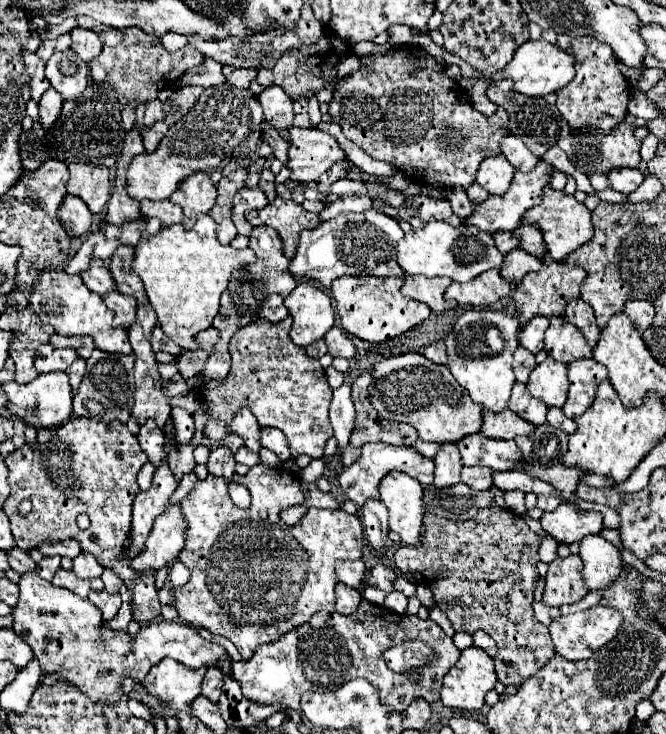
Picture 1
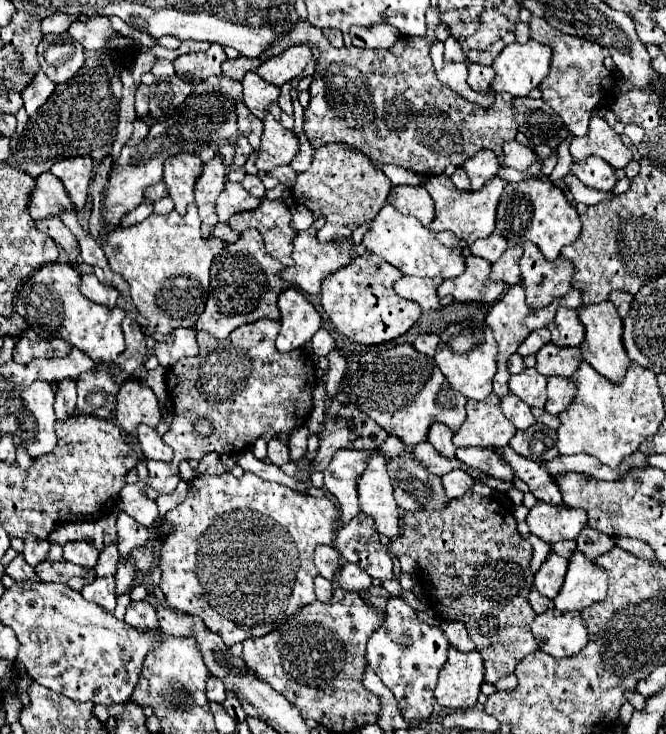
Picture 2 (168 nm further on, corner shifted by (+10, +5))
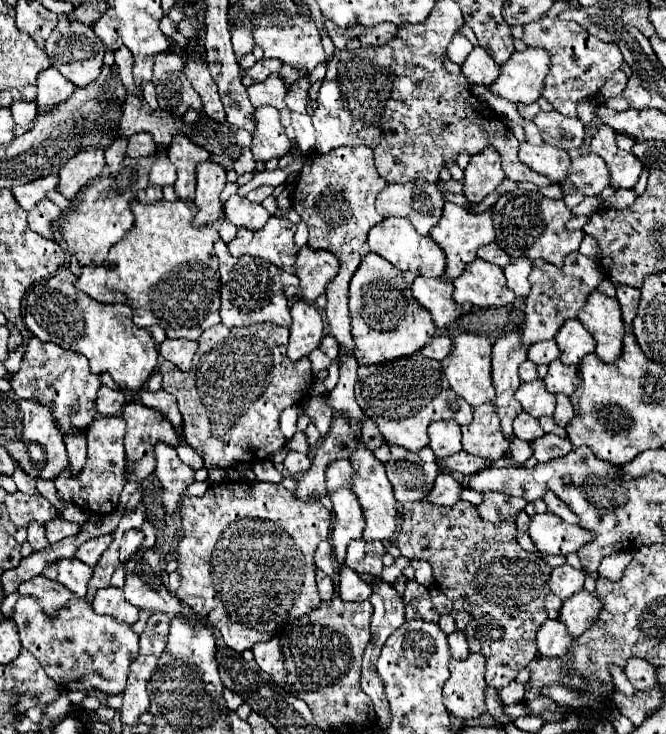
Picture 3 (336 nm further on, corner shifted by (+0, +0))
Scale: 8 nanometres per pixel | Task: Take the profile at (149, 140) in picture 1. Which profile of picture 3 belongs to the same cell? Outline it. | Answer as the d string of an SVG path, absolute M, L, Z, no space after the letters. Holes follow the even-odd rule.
M138 132L128 138L128 150L126 156L130 158L140 158L140 156L150 156L154 150L158 150L158 144L148 132Z

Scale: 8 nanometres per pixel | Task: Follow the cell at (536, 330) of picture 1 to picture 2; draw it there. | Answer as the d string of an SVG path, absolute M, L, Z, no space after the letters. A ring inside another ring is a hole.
M542 327L542 329L536 329L536 331L532 331L532 335L528 335L528 339L524 339L524 343L520 345L520 349L518 349L518 353L522 355L522 357L526 357L526 355L536 355L544 345L548 345L550 343L550 331L546 329L546 327Z

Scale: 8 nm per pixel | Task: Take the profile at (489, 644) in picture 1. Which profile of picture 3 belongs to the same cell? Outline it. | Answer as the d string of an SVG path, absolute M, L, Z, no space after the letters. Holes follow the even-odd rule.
M456 630L448 636L448 642L450 642L450 652L456 660L462 660L470 654L468 650L468 640L466 640L466 634L462 630Z

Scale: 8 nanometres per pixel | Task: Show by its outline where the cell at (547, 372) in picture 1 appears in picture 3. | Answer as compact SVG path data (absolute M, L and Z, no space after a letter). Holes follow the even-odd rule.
M536 378L532 382L520 384L520 388L516 390L516 400L534 418L542 418L542 416L552 416L552 412L554 412L554 400L556 398L554 398L552 392L546 392L544 380Z

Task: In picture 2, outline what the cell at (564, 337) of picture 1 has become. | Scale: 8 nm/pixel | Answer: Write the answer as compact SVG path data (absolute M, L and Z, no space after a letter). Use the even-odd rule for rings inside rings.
M544 345L536 355L536 371L544 377L570 377L576 367L582 361L582 353L578 347L564 349L564 347L552 347Z

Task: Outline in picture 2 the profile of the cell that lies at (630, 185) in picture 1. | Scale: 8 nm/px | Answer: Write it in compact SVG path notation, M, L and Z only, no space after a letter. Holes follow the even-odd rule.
M586 157L582 161L572 163L570 169L586 187L590 189L598 189L598 191L610 191L616 185L616 177L614 177L614 169L608 167L608 163L604 163L604 159L600 157Z

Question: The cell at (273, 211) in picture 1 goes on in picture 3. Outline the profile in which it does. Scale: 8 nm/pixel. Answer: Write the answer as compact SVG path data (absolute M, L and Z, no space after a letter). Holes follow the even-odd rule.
M270 216L270 220L260 230L238 228L238 234L228 244L234 256L250 254L270 260L286 272L296 272L296 244L294 244L296 224L282 216Z

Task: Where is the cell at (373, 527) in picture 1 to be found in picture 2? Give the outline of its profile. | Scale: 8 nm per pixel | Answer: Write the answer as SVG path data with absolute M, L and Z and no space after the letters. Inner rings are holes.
M358 513L356 519L338 529L334 549L344 561L362 567L370 577L380 581L394 579L392 557L378 541L376 529L372 527L372 519L368 519L368 515Z

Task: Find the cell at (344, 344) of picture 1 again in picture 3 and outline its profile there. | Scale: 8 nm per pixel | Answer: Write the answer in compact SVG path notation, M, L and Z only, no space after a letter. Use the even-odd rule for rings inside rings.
M324 336L324 340L322 340L322 344L320 344L320 350L330 358L330 360L334 360L336 356L338 356L338 342L334 340L334 336Z

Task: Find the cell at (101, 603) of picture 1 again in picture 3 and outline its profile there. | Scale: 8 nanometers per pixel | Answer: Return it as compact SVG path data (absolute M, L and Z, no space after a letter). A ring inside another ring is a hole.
M116 586L98 590L96 596L94 596L94 600L92 600L92 608L98 614L114 616L116 620L122 620L126 624L134 624L138 620L138 608L134 608L122 596L122 588L116 588Z

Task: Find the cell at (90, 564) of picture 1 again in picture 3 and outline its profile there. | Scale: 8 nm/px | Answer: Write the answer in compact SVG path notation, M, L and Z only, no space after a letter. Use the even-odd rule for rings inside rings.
M106 534L106 536L98 536L98 538L92 538L92 540L86 540L86 542L78 548L76 558L82 560L84 564L88 564L88 566L94 568L94 566L98 564L98 560L100 560L102 552L108 548L110 542L112 542L112 536L110 536L110 534Z

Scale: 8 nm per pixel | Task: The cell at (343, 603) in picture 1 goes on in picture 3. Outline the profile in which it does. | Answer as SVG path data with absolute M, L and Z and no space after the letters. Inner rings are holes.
M316 570L316 582L318 582L320 598L322 598L324 602L330 602L332 596L334 596L334 584L332 584L332 580L330 580L322 570Z

